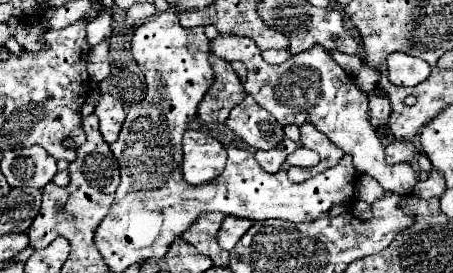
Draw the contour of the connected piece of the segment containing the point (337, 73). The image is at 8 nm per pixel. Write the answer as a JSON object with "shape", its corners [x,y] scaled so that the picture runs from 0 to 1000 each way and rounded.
{"shape":[[[483,132],[466,154],[470,198],[492,220],[532,220],[545,256],[545,344],[554,344],[572,388],[594,403],[620,462],[634,454],[695,454],[731,520],[757,542],[762,564],[779,571],[779,608],[797,637],[823,645],[854,703],[907,703],[921,674],[921,645],[907,601],[885,593],[872,608],[850,601],[850,542],[837,520],[832,476],[810,440],[810,352],[779,308],[779,286],[717,198],[713,176],[682,176],[664,205],[642,205],[616,242],[598,242],[576,212],[572,176],[558,147],[532,132]]]}

